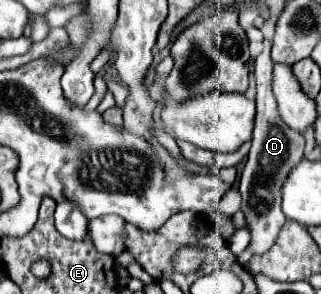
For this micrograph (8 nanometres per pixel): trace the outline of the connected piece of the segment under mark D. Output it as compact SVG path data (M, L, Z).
M265 41L265 49L253 65L253 73L257 81L257 115L255 115L255 129L253 129L253 141L251 141L253 145L239 179L239 191L243 197L241 211L245 213L245 227L251 233L251 241L245 249L247 255L267 253L275 245L275 239L285 223L285 217L281 213L281 185L287 173L291 171L291 167L303 159L303 147L305 147L303 135L295 129L289 129L277 113L277 103L271 93L273 61L269 57L269 49L271 49L271 43Z

